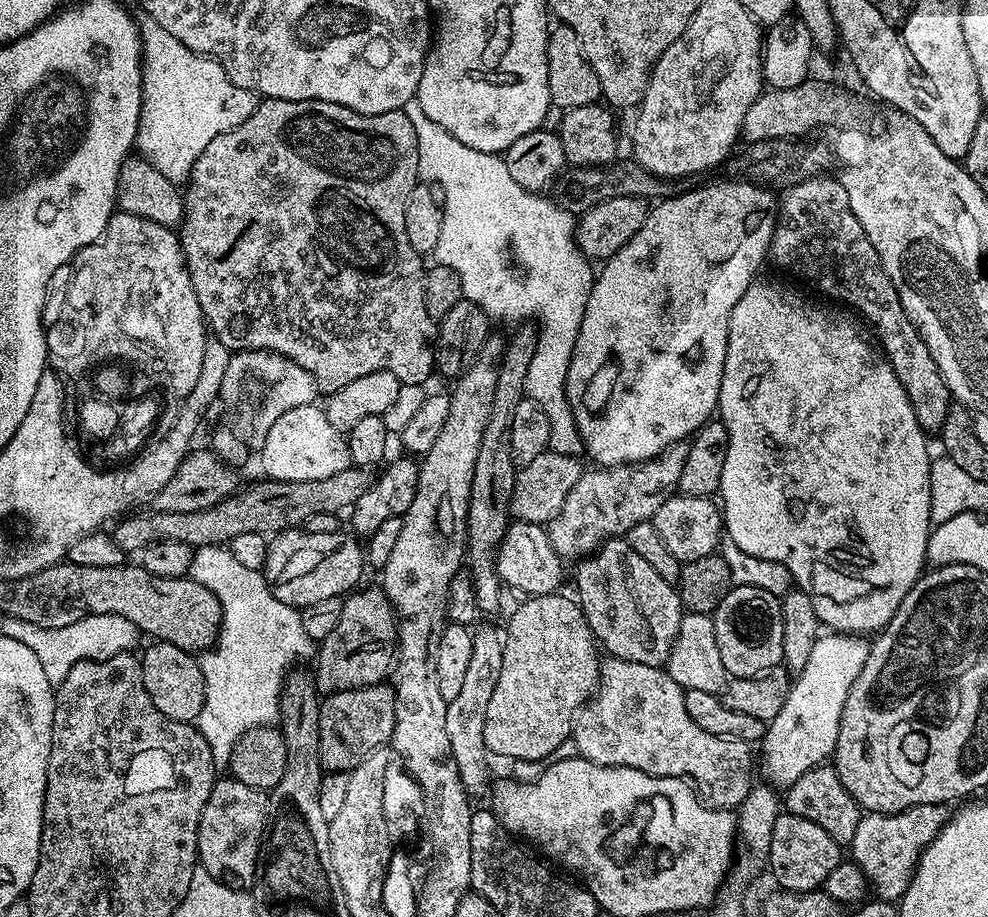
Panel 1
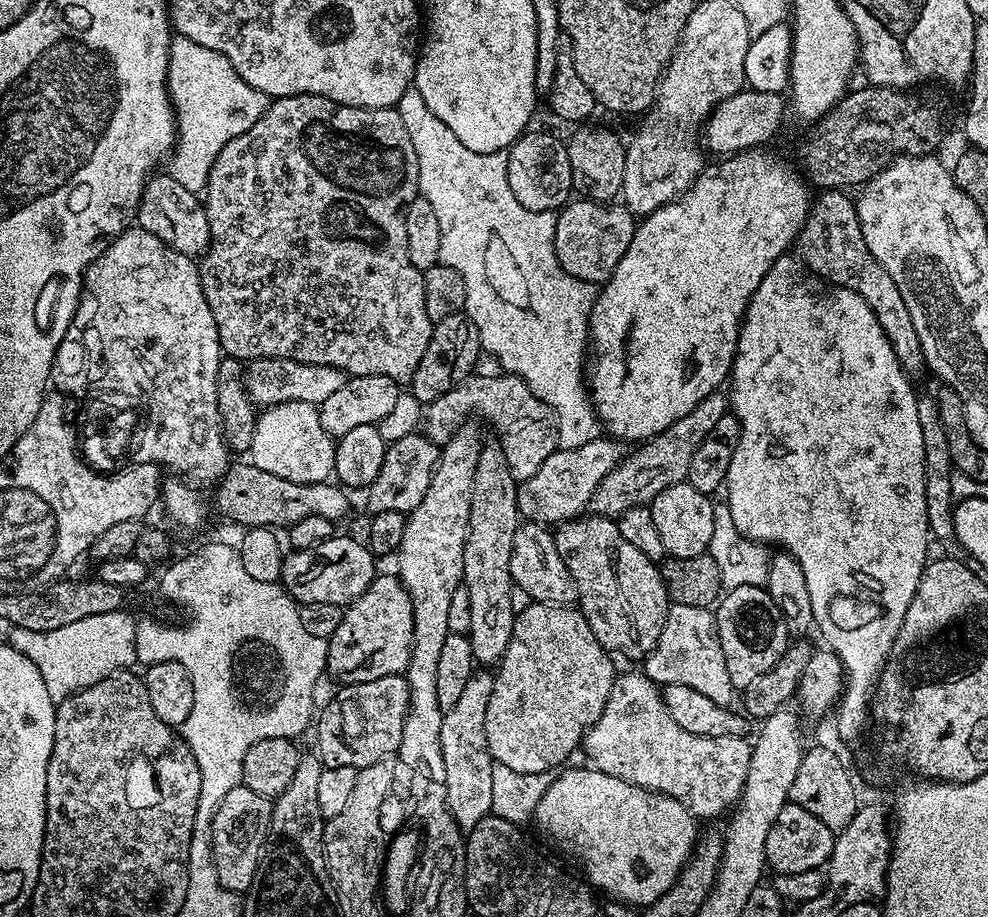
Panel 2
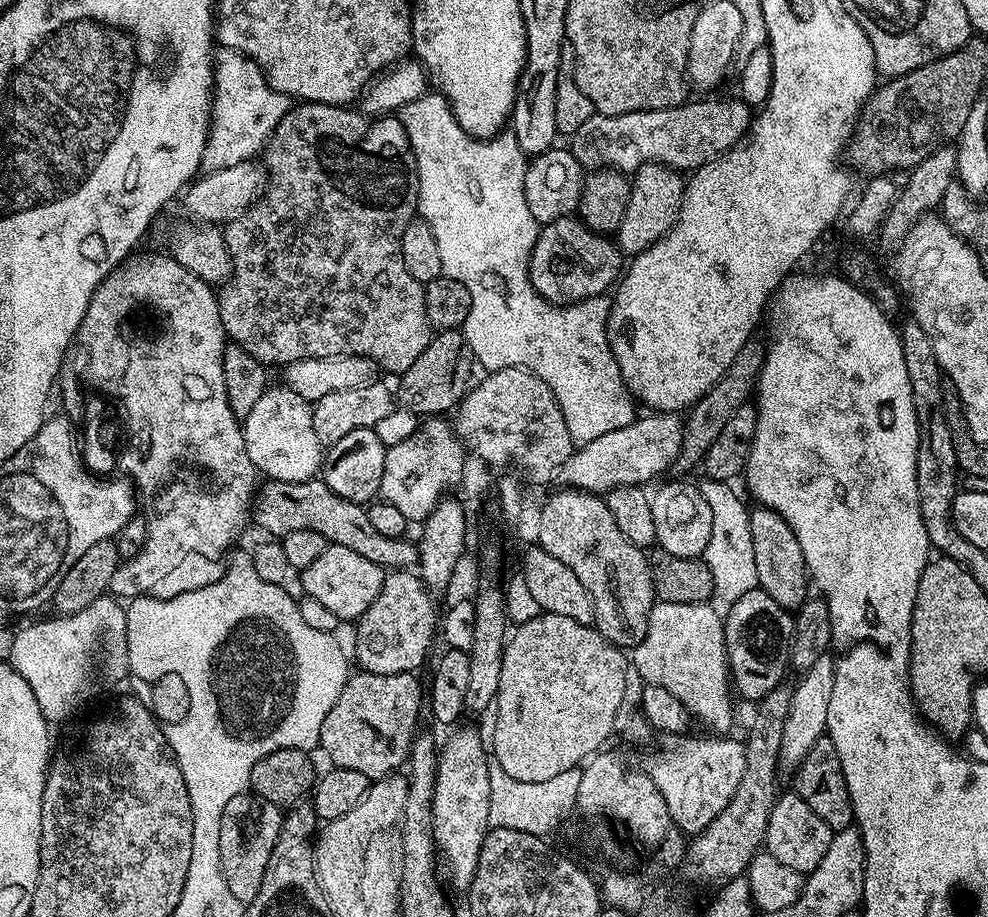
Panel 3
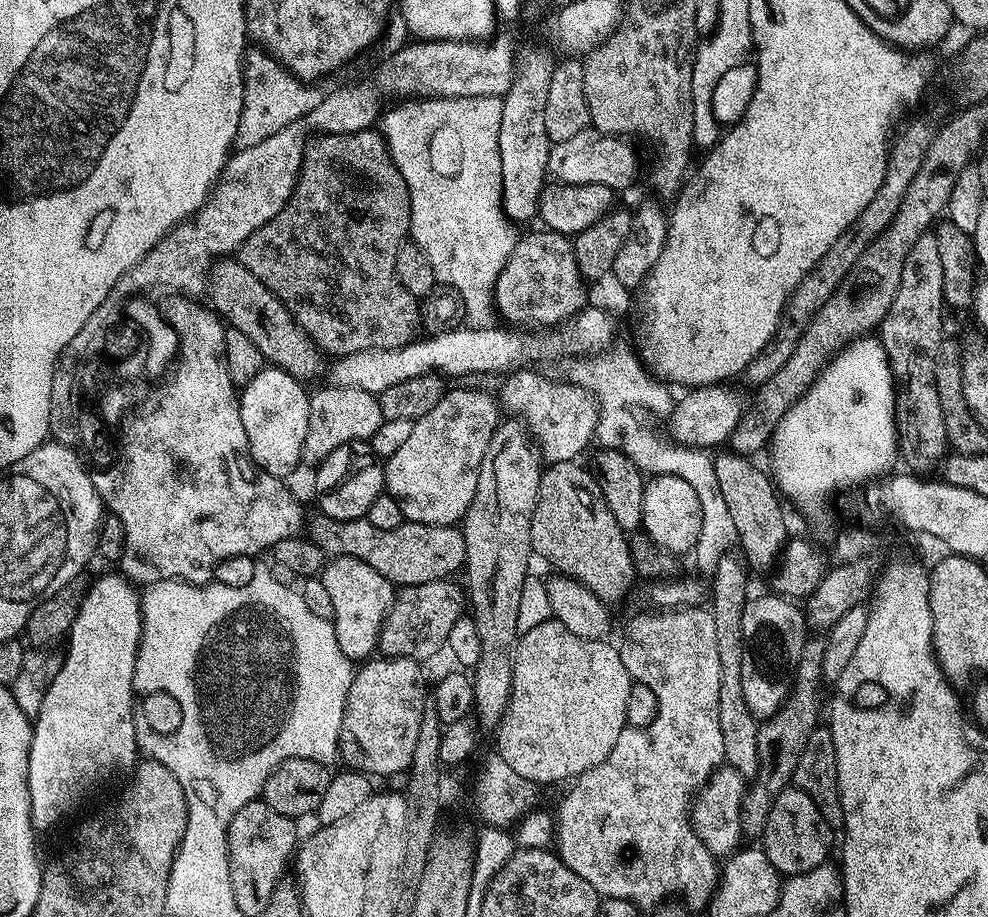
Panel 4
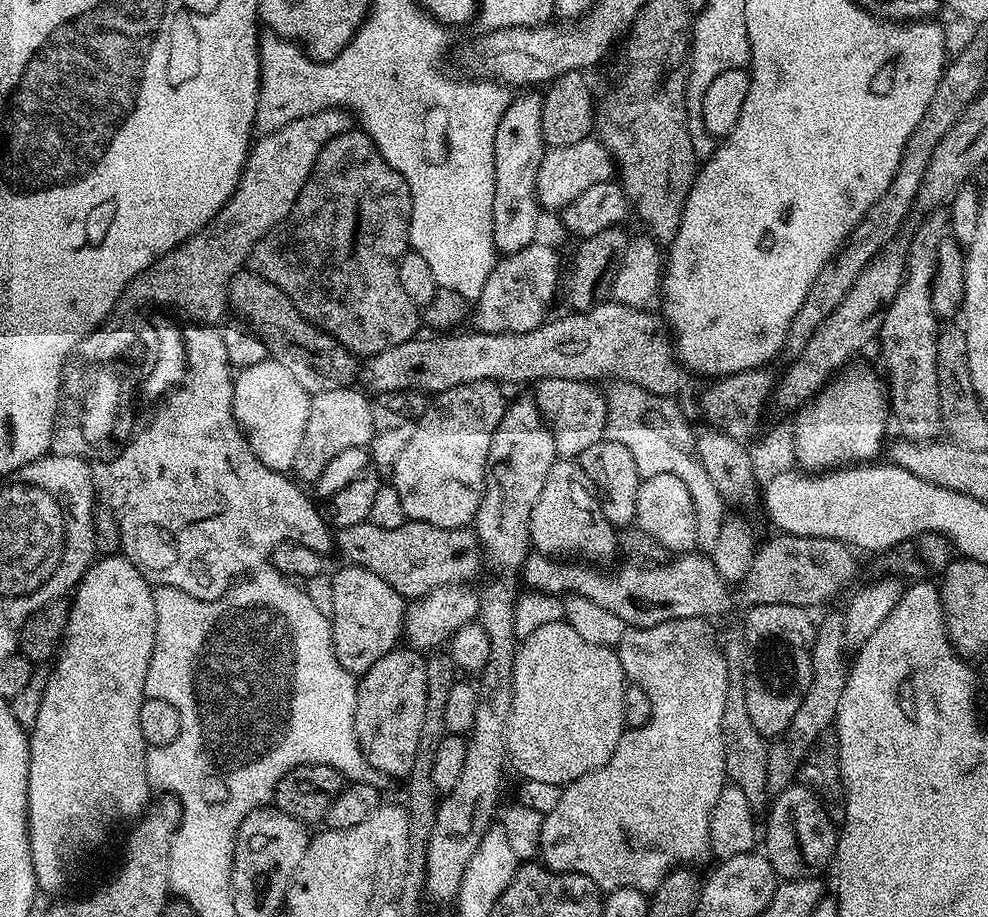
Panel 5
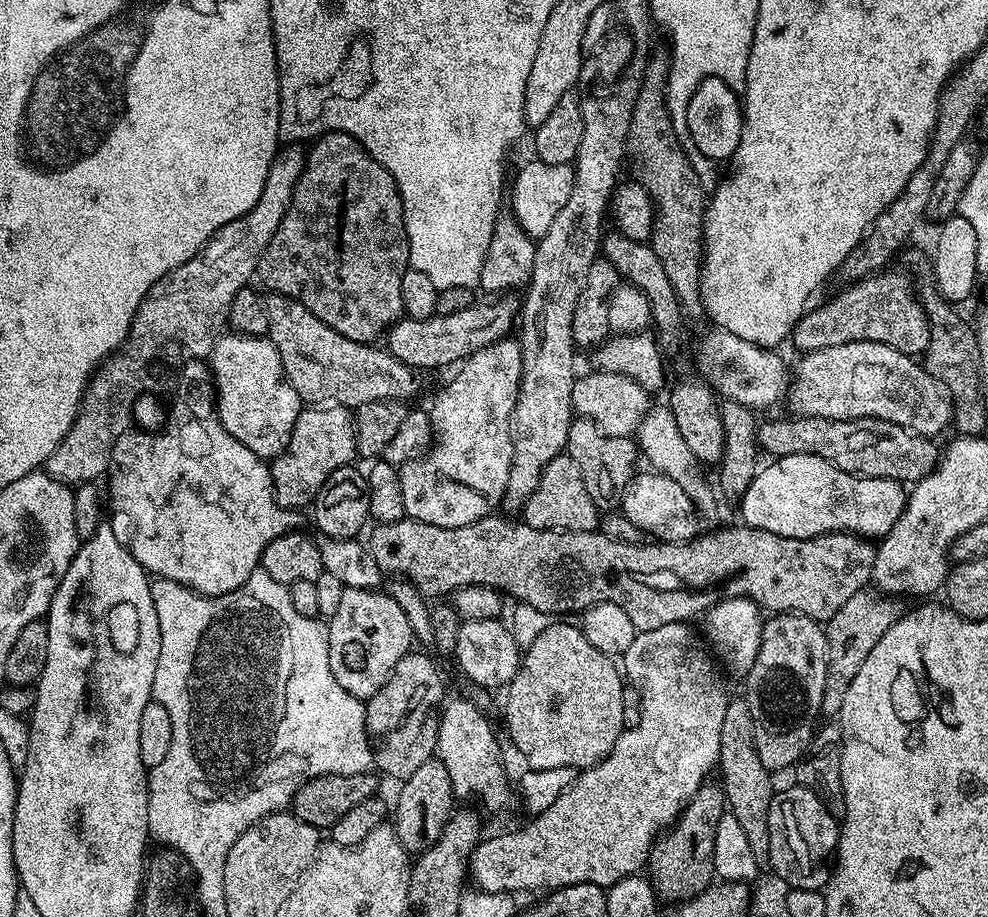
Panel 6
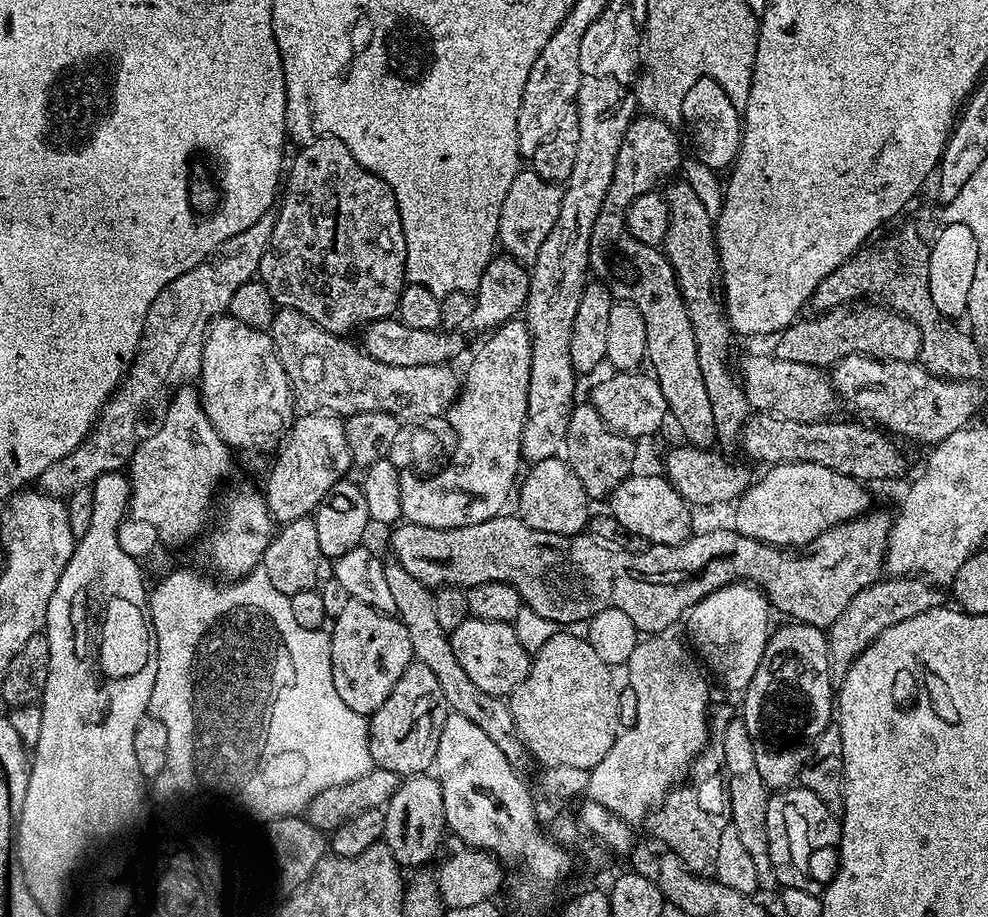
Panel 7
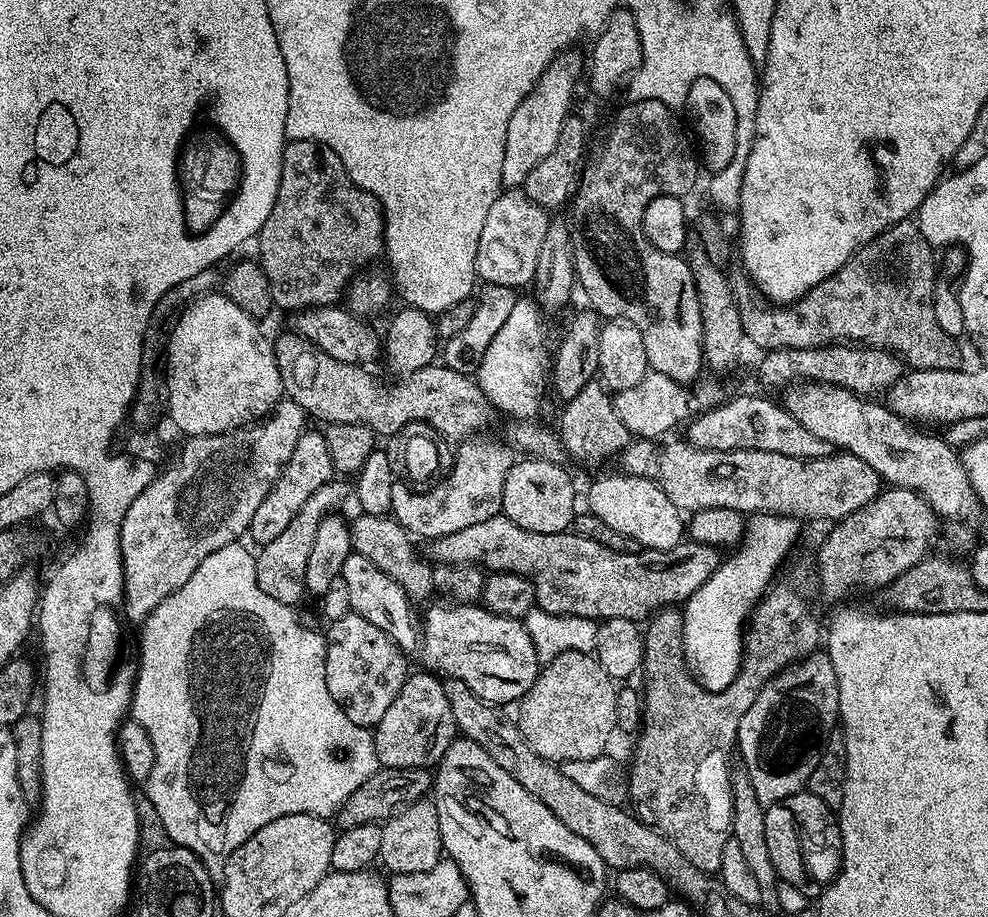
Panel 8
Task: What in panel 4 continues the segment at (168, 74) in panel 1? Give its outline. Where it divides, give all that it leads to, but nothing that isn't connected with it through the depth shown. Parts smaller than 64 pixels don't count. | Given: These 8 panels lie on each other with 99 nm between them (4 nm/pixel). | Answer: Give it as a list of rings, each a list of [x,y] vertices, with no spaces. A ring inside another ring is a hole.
[[[249,51],[242,61],[244,101],[234,139],[240,148],[249,148],[270,138],[270,134],[278,134],[278,130],[290,126],[290,122],[307,116],[321,98],[321,93],[312,89],[315,87],[297,80],[267,52],[255,51]]]

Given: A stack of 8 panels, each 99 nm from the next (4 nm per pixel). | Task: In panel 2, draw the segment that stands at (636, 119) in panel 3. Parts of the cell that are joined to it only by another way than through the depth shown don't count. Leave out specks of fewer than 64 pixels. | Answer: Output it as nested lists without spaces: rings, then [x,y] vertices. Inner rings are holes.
[[[738,91],[718,105],[704,121],[703,147],[709,153],[721,152],[719,155],[727,158],[738,152],[747,152],[750,148],[767,145],[767,140],[779,130],[780,123],[784,120],[784,108],[786,112],[786,100],[781,93]]]

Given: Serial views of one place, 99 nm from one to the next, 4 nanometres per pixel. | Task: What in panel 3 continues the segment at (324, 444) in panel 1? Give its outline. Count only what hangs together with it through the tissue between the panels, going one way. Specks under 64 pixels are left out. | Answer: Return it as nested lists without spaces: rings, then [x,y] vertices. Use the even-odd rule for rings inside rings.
[[[269,386],[254,410],[242,421],[246,454],[250,454],[250,462],[255,466],[257,473],[263,474],[268,480],[281,480],[282,482],[302,482],[313,479],[322,468],[322,445],[318,442],[318,434],[314,434],[314,418],[312,417],[312,404],[303,400],[294,389],[281,386]]]

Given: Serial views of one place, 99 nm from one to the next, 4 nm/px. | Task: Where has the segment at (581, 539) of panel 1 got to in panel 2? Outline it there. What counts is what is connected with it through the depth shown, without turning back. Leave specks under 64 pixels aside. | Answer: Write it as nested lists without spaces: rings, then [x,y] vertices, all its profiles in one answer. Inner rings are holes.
[[[723,391],[711,392],[686,418],[674,422],[662,434],[645,440],[639,445],[637,452],[630,452],[617,464],[616,468],[602,478],[598,490],[594,490],[592,501],[589,502],[587,511],[598,516],[615,518],[621,516],[626,510],[630,510],[639,504],[651,505],[653,498],[662,494],[666,486],[683,484],[688,479],[690,462],[694,459],[694,453],[698,446],[702,446],[702,438],[710,434],[715,424],[724,416],[729,415],[730,400]]]

